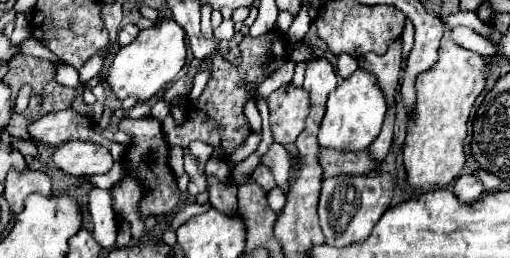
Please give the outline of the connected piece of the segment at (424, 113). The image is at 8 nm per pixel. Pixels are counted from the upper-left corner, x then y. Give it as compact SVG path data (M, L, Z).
M445 29L439 59L433 69L415 79L415 107L409 115L407 139L403 145L403 163L407 171L407 185L417 191L431 191L449 185L465 163L463 139L467 135L467 117L473 101L485 87L483 57L453 43L451 31Z

